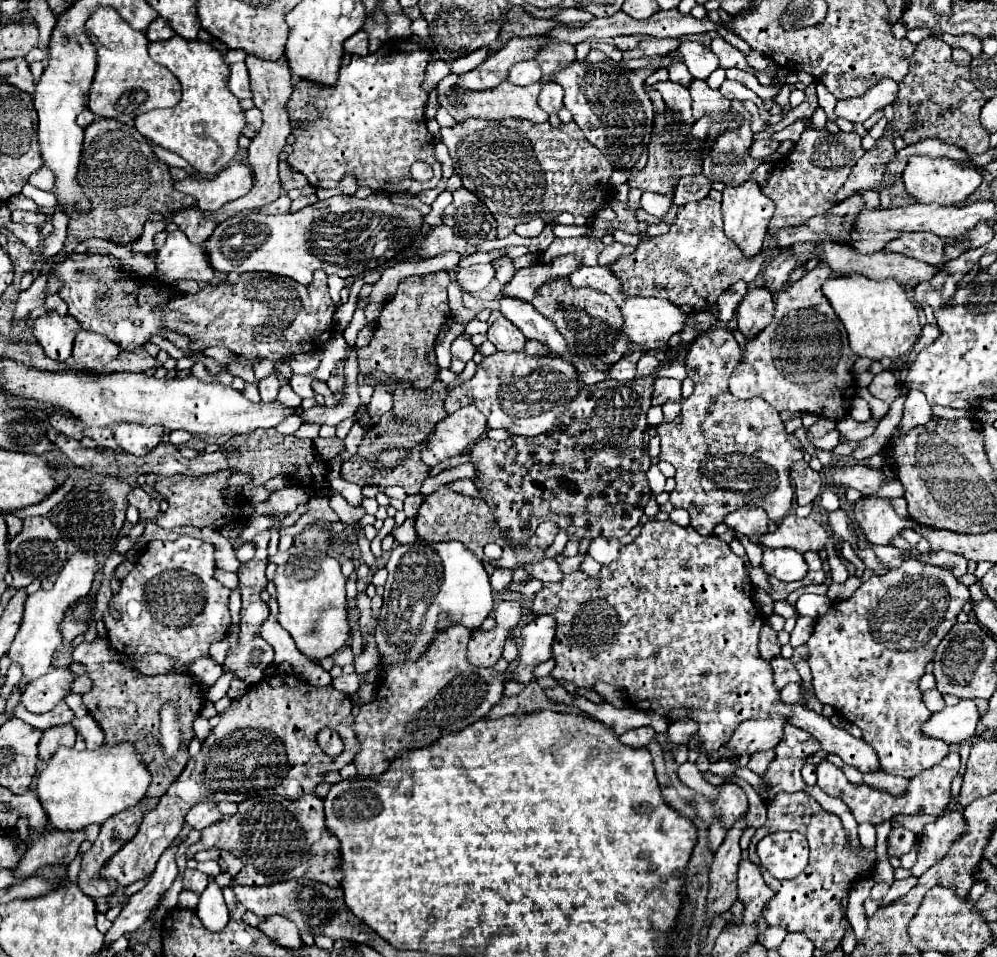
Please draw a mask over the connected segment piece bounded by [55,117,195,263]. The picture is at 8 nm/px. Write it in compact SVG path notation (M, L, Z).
M99 117L85 127L77 179L85 195L93 201L93 209L87 215L73 215L69 219L69 233L61 251L63 257L55 257L55 263L61 263L79 241L89 237L129 245L141 237L149 213L161 213L165 219L169 219L179 209L189 209L195 205L193 197L187 197L171 187L173 179L169 175L169 167L153 153L149 141L137 133L135 127L115 119Z

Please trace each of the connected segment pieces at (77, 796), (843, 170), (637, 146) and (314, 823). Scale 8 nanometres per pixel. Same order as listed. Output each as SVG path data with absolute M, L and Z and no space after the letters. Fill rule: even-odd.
M121 743L115 747L101 745L95 751L75 751L61 747L37 777L37 799L41 801L47 821L57 831L79 831L91 823L103 823L109 817L137 805L151 775L141 755L133 745Z
M811 125L801 133L795 149L785 157L785 163L775 163L769 183L761 189L773 203L775 215L769 225L769 233L779 233L783 227L799 227L811 217L825 215L835 207L837 191L847 181L851 167L865 153L861 147L861 137L855 133L831 135L829 131L815 131Z
M665 55L660 63L649 65L631 71L621 71L617 67L611 67L607 63L591 63L587 65L585 61L571 61L569 65L565 65L563 69L545 75L541 81L557 81L563 89L565 89L565 107L573 113L573 121L581 127L581 131L585 133L585 137L603 153L607 155L609 163L629 163L627 165L619 165L621 171L633 175L635 171L641 171L647 165L647 145L649 145L649 137L651 137L651 127L653 127L653 103L649 99L649 95L643 89L643 81L660 68L667 68L671 64L671 57Z
M315 793L303 795L299 799L287 799L281 795L257 795L249 797L239 803L239 809L231 817L223 817L217 821L217 825L209 825L209 829L201 831L201 841L203 849L225 849L233 853L237 859L241 859L243 867L237 873L235 881L239 885L271 885L279 881L289 881L289 879L315 879L319 883L325 883L329 887L339 887L343 873L339 867L339 841L337 837L329 835L325 827L325 817L323 817L323 799L317 797Z

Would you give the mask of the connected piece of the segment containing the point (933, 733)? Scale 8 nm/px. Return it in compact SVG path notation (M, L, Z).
M961 699L953 707L945 707L933 713L923 725L923 733L947 743L963 743L967 737L975 735L975 725L979 721L979 709L973 699Z

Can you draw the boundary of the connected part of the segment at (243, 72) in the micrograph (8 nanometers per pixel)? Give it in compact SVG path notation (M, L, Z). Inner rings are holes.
M233 63L231 65L231 75L229 75L229 83L227 83L229 91L233 95L237 95L239 99L247 99L251 97L251 89L249 89L249 73L245 63Z

